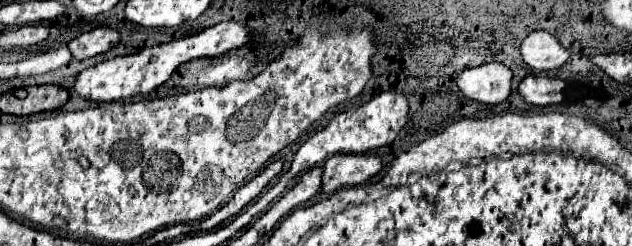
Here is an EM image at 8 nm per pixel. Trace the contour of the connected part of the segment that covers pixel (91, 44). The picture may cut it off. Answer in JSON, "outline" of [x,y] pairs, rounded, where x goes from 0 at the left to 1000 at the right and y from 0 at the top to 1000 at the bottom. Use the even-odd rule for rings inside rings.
{"outline":[[[153,110],[153,118],[144,118],[144,126],[112,159],[106,191],[116,215],[116,232],[128,248],[128,240],[138,240],[138,232],[179,199],[185,183],[185,167],[188,167],[188,134],[182,118]]]}

